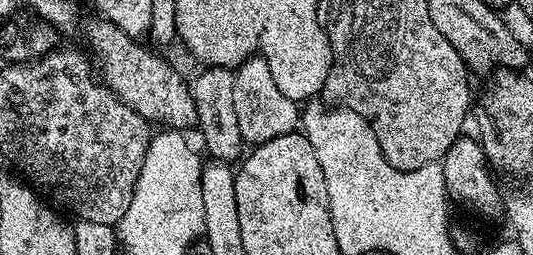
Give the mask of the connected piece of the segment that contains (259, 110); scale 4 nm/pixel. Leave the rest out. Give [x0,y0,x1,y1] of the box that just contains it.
[234,56,301,147]

